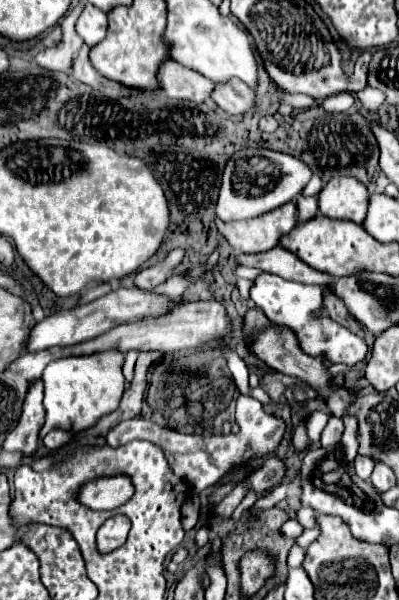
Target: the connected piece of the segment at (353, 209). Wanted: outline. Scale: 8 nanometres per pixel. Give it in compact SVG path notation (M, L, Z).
M348 176L332 178L318 194L318 208L324 216L362 224L368 204L368 190L360 180Z

